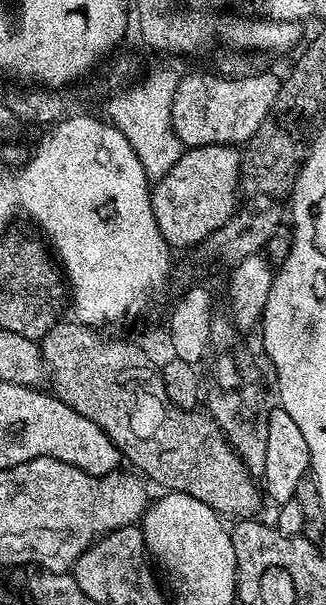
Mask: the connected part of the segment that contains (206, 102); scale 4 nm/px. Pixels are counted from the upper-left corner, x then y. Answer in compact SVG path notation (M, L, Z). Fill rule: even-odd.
M259 71L247 76L213 72L185 75L174 94L172 125L178 138L188 148L211 144L243 146L263 120L270 116L270 110L277 107L275 98L282 81L279 75L276 77L272 72Z

